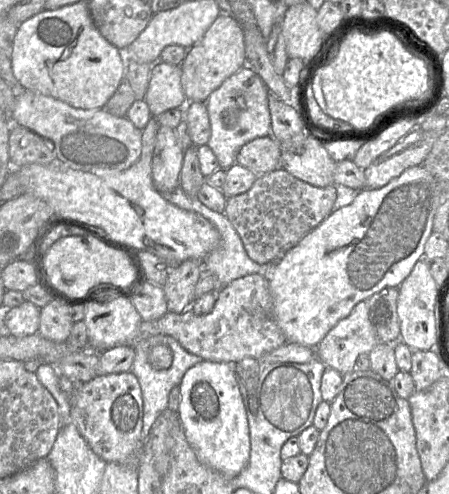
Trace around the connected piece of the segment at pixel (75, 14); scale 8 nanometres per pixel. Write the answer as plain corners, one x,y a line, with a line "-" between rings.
87,1
57,9
46,9
18,26
10,51
13,74
28,90
59,99
75,108
103,108
126,77
127,61
123,51
108,42
91,18

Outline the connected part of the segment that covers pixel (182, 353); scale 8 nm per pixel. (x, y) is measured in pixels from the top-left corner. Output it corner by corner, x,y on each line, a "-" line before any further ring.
155,335
147,337
148,343
166,343
172,351
172,363
169,368
166,369
170,374
170,382
174,383
170,388
179,386
180,382
188,369
201,362
203,359
199,356
191,354
185,350
181,344
172,336
169,335

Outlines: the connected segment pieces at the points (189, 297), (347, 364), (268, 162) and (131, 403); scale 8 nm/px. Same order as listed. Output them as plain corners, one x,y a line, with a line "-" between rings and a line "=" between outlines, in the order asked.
188,259
171,265
163,291
168,312
181,313
194,303
194,288
203,271
203,259
=
367,300
355,305
350,314
340,320
315,348
316,357
328,368
333,368
342,375
354,371
359,355
369,354
381,341
369,320
=
271,136
259,137
243,145
236,163
249,169
257,178
281,167
282,148
=
121,372
96,376
86,383
76,383
70,396
70,418
92,451
106,463
115,462
123,465
137,465
143,426
143,400
139,382
131,372

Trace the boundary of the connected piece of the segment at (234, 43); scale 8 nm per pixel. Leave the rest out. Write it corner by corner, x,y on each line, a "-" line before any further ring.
225,13
217,17
199,42
186,49
187,53
180,66
182,86
187,102
206,103
214,90
246,65
244,30
234,17

